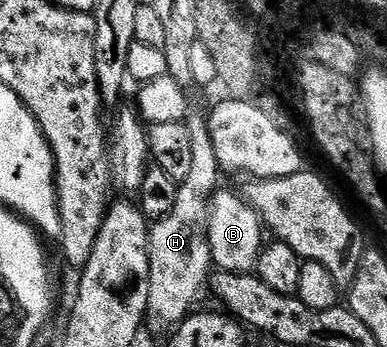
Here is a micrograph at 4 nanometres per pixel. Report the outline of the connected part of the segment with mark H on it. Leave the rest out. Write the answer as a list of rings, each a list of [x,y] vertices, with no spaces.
[[[189,114],[187,120],[190,129],[191,168],[186,181],[179,183],[178,198],[174,201],[174,209],[166,217],[155,220],[148,229],[148,256],[150,257],[150,301],[148,302],[147,326],[175,328],[197,306],[196,298],[200,290],[205,290],[210,272],[214,264],[210,245],[208,244],[208,214],[212,198],[221,186],[222,172],[218,165],[218,156],[214,154],[214,141],[210,141],[208,120],[203,114]]]

